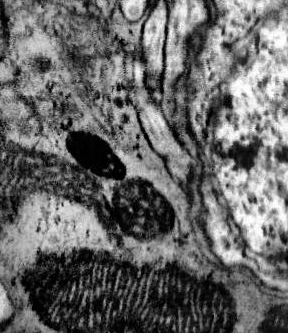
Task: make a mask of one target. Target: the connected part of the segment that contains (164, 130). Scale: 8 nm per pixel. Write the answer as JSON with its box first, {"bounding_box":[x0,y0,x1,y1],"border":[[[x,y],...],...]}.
{"bounding_box":[129,78,195,187],"border":[[[144,78],[143,82],[139,83],[132,81],[130,87],[129,98],[133,99],[133,103],[139,109],[141,125],[151,147],[163,157],[169,173],[175,179],[179,179],[183,187],[187,187],[193,175],[195,159],[187,153],[187,149],[179,143],[169,123],[163,119],[161,106],[155,99],[147,79]]]}

